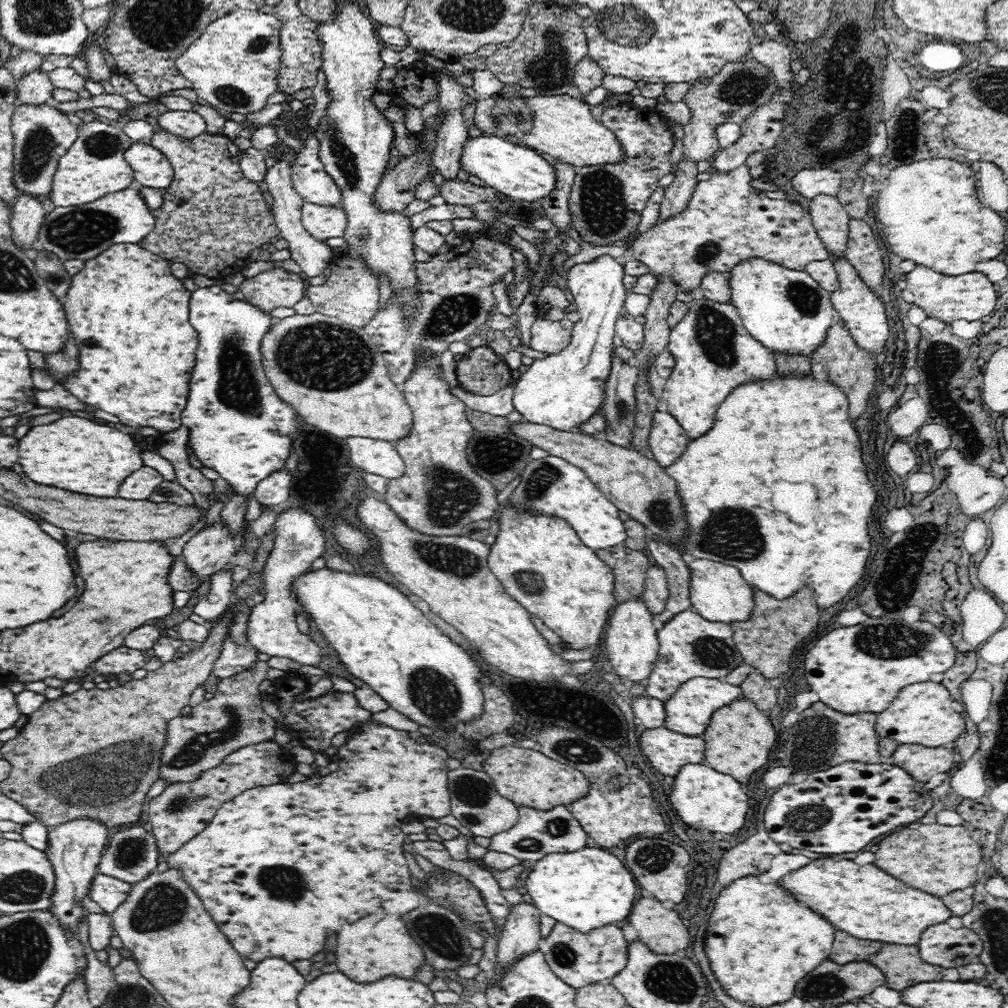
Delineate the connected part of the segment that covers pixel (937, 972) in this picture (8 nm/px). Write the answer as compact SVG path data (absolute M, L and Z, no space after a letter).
M884 944L874 956L868 956L868 962L878 966L886 974L886 986L896 990L902 990L906 982L937 981L944 976L944 967L922 962L918 946Z

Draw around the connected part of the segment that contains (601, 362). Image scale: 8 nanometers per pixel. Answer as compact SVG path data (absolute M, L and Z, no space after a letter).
M604 254L598 256L591 262L582 262L572 266L567 272L568 287L570 288L580 313L580 320L576 322L571 330L570 344L560 352L536 359L528 365L526 372L521 374L514 387L513 404L524 421L530 424L544 424L550 428L566 432L577 432L580 425L586 424L588 418L592 418L602 409L604 404L605 384L614 363L614 345L612 338L615 335L616 321L623 312L624 302L628 291L622 278L624 278L624 265L618 263L614 257Z

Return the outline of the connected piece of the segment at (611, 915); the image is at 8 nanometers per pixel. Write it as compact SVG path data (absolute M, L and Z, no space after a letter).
M602 847L550 853L537 860L529 876L523 880L540 913L580 932L625 920L631 914L638 890L628 868Z

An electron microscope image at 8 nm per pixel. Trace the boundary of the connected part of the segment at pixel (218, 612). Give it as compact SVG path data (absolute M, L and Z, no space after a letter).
M228 564L208 578L210 591L194 606L193 612L208 622L222 616L230 603L232 592L232 566Z

